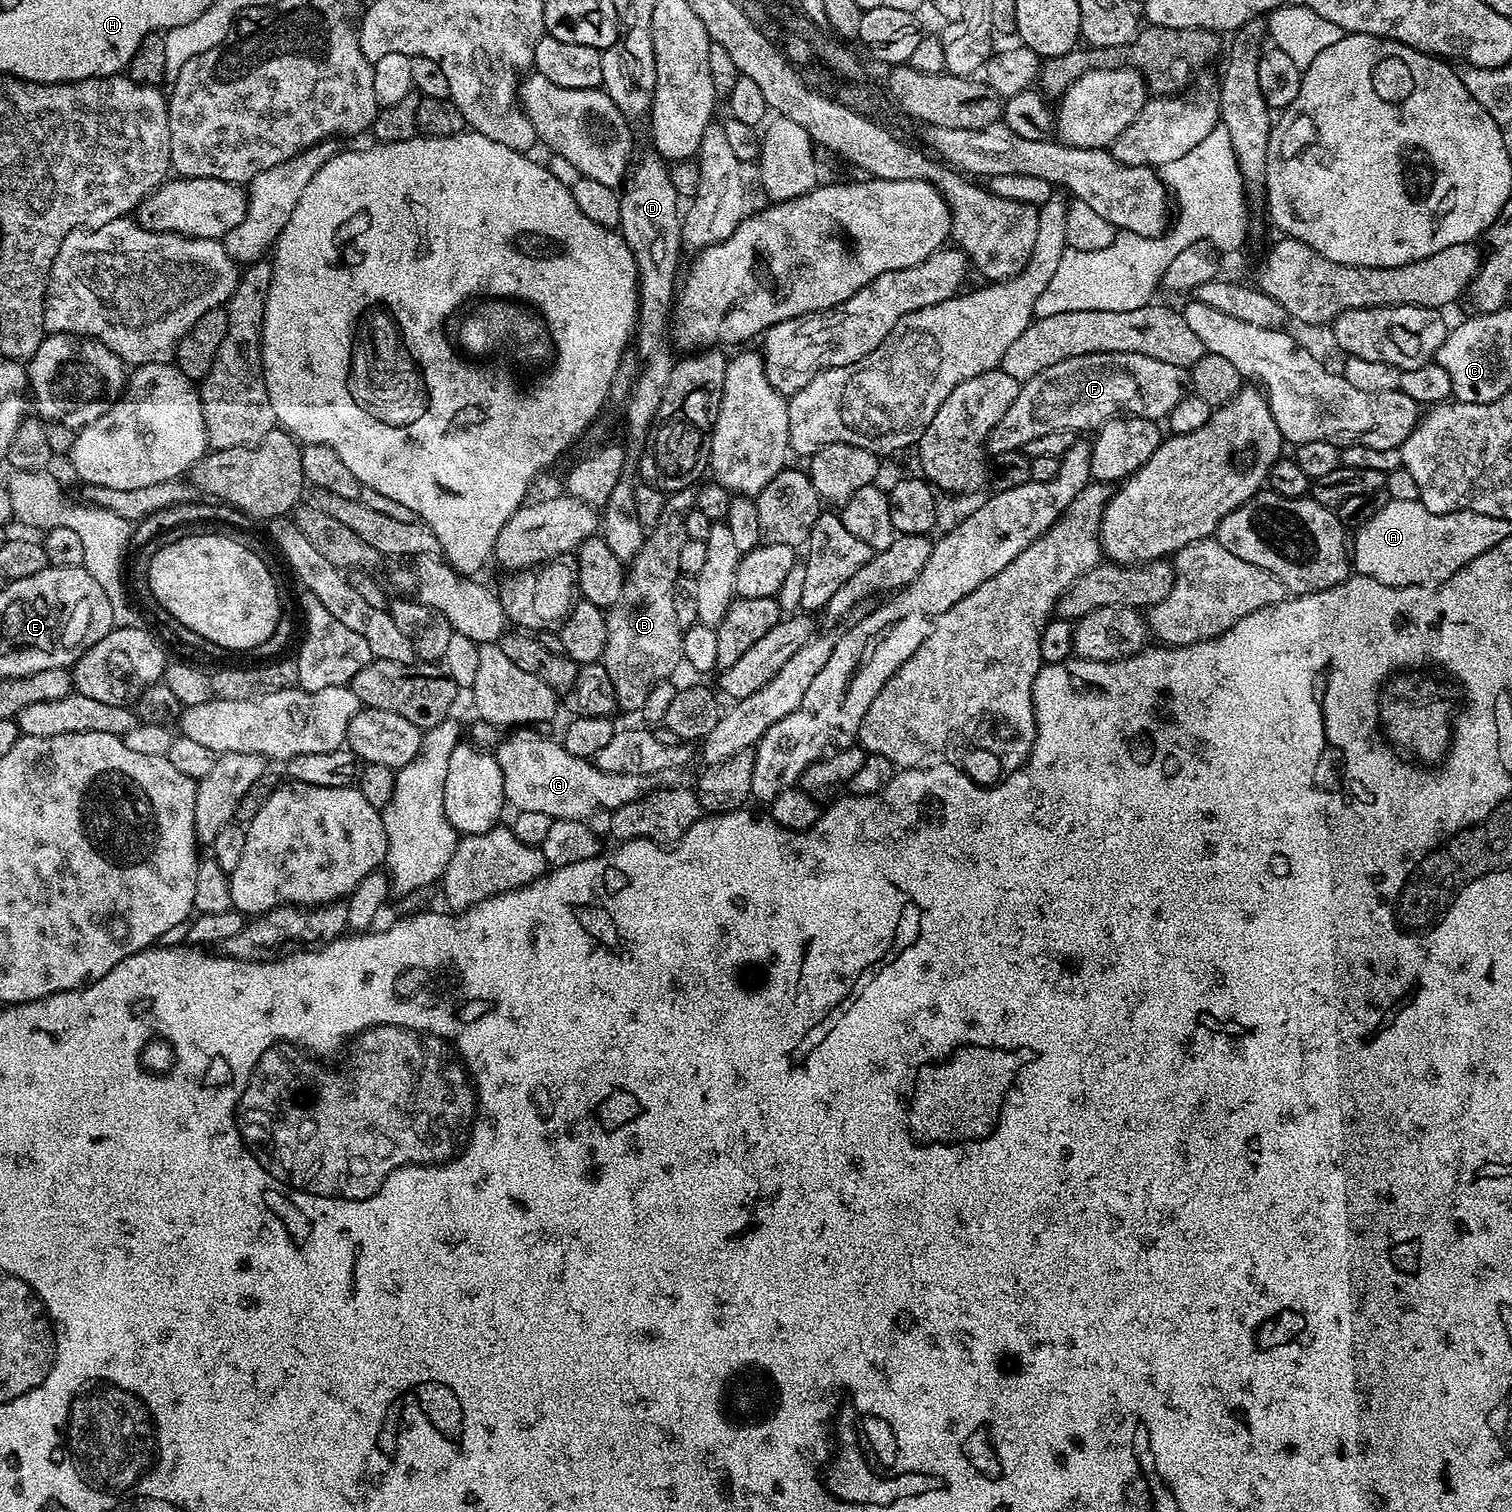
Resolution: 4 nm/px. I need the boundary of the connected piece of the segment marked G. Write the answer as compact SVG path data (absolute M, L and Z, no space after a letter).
M516 730L513 736L508 736L504 741L501 742L500 745L497 746L496 750L494 749L494 757L498 766L501 768L502 772L502 782L504 783L504 798L505 801L509 805L515 807L515 811L519 812L527 812L532 813L534 815L538 815L540 817L549 817L552 820L587 820L589 816L594 814L596 811L600 809L607 810L615 810L617 808L621 808L622 806L626 806L630 802L634 802L635 800L640 799L641 796L647 796L648 793L652 792L654 789L661 786L672 786L677 783L676 776L678 776L677 769L675 768L667 768L666 770L662 770L661 772L656 772L653 776L639 776L638 774L610 774L609 772L604 772L600 768L596 767L595 763L592 760L583 760L582 758L578 758L570 754L568 751L564 749L563 743L557 742L556 744L552 740L547 740L544 736L539 736L539 731L536 730Z

